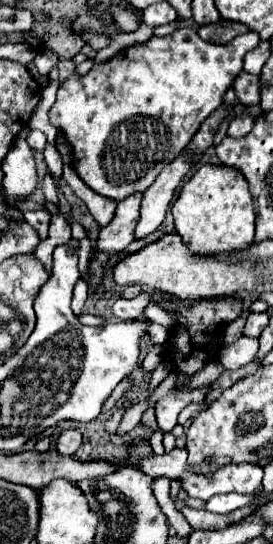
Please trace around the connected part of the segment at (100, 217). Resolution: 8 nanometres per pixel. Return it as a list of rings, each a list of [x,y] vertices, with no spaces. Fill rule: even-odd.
[[[65,164],[63,166],[63,180],[71,186],[71,190],[87,204],[89,212],[93,214],[93,218],[101,224],[101,226],[107,226],[115,214],[115,208],[117,204],[111,202],[109,198],[103,198],[101,194],[95,194],[91,188],[87,188],[81,178],[75,174],[75,170],[71,168],[71,164]]]

